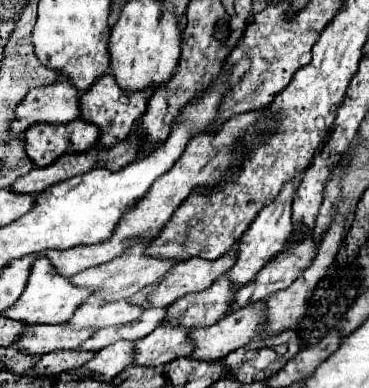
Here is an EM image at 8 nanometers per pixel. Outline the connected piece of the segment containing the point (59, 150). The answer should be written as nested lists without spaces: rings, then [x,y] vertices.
[[[83,120],[67,124],[33,124],[25,132],[25,152],[35,166],[43,168],[53,164],[63,154],[87,152],[95,146],[99,130]]]

